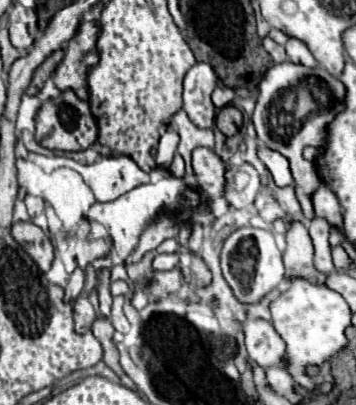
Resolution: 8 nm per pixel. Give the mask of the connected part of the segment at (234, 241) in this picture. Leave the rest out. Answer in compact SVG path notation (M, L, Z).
M240 227L224 241L220 265L222 265L222 275L230 285L232 293L244 305L260 303L284 279L282 253L276 247L274 235L270 231L256 229L256 227Z

